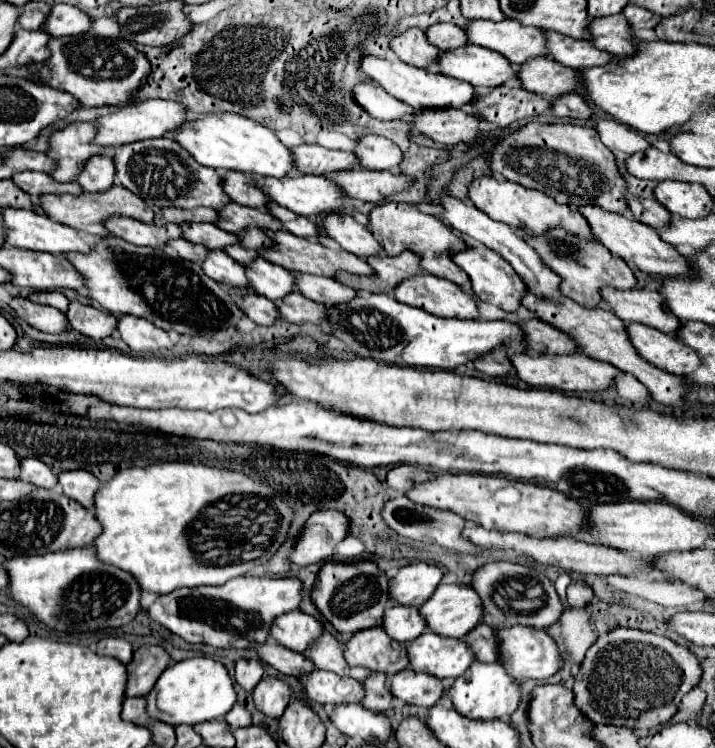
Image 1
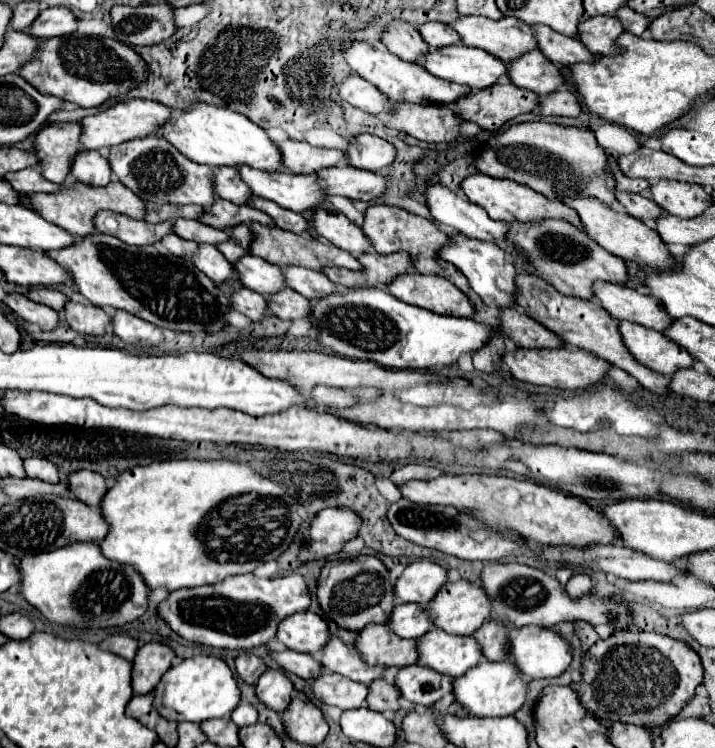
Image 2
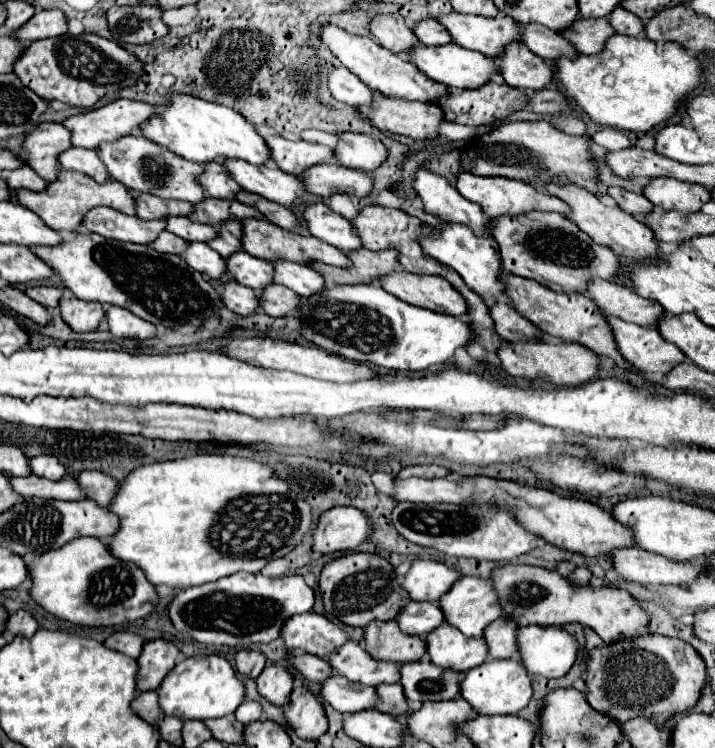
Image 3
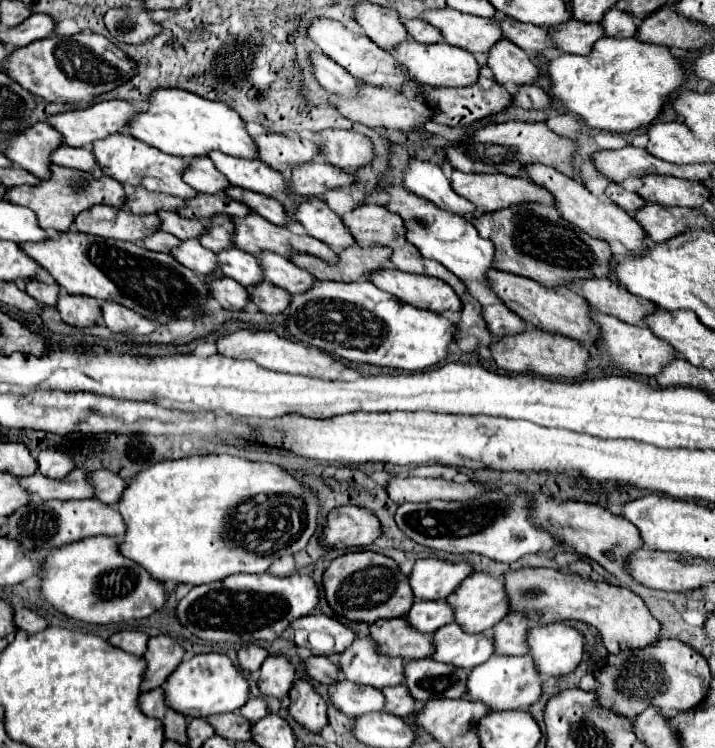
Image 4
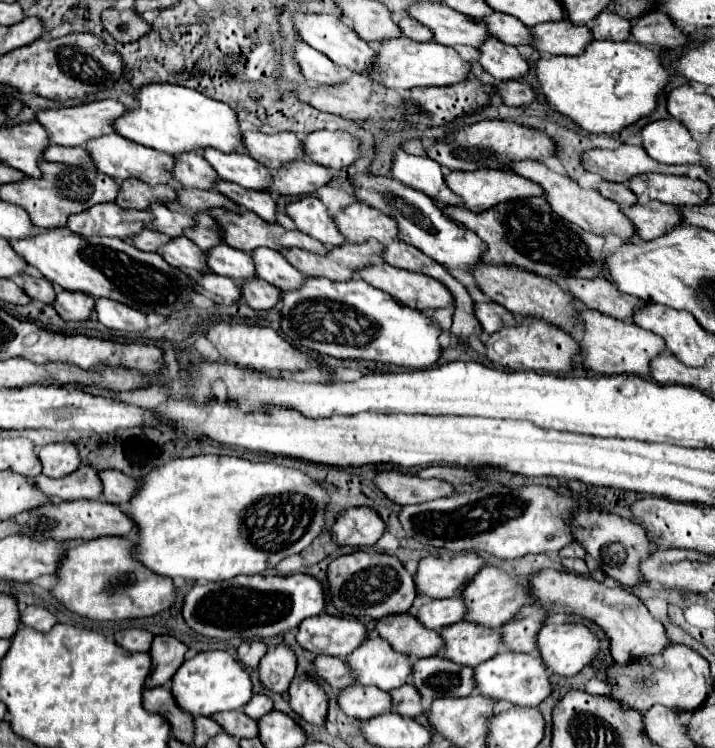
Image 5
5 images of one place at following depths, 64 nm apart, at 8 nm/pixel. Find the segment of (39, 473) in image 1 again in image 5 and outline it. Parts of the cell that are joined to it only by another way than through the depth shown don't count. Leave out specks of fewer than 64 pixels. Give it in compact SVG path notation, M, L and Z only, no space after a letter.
M46 444L38 456L42 460L42 474L50 478L68 476L82 464L78 448L72 444Z

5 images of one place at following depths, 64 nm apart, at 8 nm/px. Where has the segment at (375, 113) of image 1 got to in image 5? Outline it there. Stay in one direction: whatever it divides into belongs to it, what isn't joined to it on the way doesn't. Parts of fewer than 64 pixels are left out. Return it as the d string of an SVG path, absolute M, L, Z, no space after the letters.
M302 40L294 42L292 54L300 72L306 76L306 80L316 84L336 84L342 80L342 74L336 70L334 62L328 60L322 52L312 50Z

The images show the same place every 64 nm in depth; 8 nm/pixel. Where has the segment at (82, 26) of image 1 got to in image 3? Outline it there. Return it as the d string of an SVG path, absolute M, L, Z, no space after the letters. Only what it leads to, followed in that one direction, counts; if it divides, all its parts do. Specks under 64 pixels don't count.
M42 10L42 12L36 12L32 20L28 20L28 24L12 32L12 36L16 36L16 40L20 42L34 42L42 38L60 36L64 32L66 32L64 14L60 10Z

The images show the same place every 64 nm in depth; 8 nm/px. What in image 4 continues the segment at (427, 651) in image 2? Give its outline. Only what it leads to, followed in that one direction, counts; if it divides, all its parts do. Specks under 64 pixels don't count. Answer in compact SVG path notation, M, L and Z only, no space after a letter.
M456 622L438 628L438 632L434 634L434 646L434 660L466 670L472 670L494 654L494 638L488 632L468 634Z

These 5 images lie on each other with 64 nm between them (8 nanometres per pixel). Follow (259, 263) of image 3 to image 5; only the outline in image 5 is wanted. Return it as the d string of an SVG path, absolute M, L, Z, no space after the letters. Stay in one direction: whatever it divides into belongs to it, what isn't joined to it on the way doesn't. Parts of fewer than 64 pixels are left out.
M218 244L210 250L206 250L204 254L206 254L206 266L214 274L228 276L236 282L244 282L244 280L256 276L250 254L240 252L236 248L230 248L228 244Z

